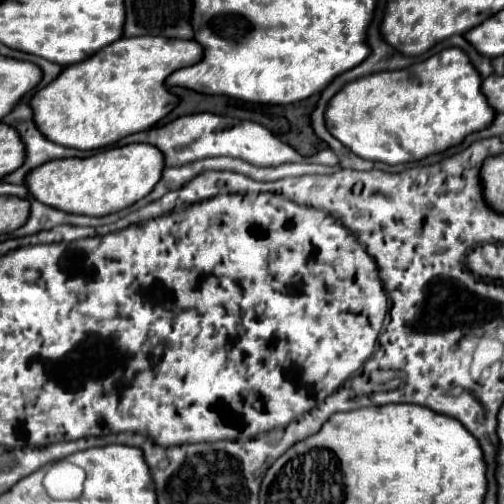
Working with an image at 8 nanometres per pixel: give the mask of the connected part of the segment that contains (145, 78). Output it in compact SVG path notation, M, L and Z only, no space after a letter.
M154 35L120 37L118 41L106 45L106 49L100 49L98 53L94 53L94 57L88 57L86 61L80 61L74 65L66 65L50 85L42 87L30 99L34 123L38 125L38 129L42 129L44 137L50 137L54 143L76 147L76 149L98 149L130 133L150 129L150 125L156 125L178 105L178 97L174 97L164 87L166 77L176 69L198 63L200 57L202 57L202 47L196 41L166 39L166 37L154 37Z

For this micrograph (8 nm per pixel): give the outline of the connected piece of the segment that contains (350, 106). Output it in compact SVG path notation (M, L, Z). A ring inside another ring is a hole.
M450 47L422 63L412 65L410 69L378 71L352 83L346 83L326 107L326 127L330 133L334 133L334 137L338 137L338 141L342 141L342 145L346 145L362 159L382 161L388 165L418 161L426 155L462 143L466 135L480 131L492 123L494 111L486 103L480 85L482 79L472 67L468 55L458 47Z

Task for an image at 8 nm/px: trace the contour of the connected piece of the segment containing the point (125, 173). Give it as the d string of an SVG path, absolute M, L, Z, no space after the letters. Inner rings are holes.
M130 143L86 159L68 157L48 161L26 175L26 187L44 205L54 205L66 213L102 217L146 197L160 181L162 169L162 153L158 153L158 149L144 143Z

